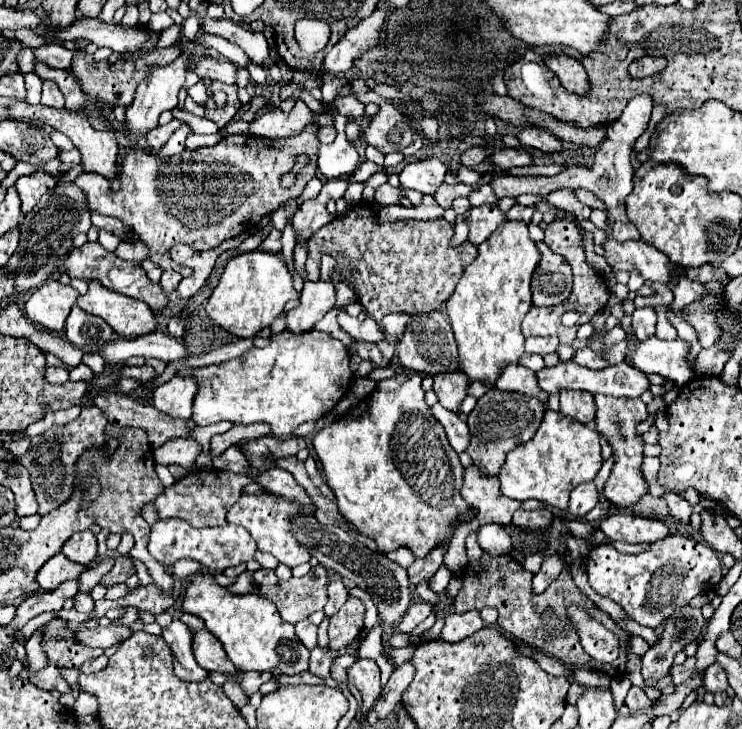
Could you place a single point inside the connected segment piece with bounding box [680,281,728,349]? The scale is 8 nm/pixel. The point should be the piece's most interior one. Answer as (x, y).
(704, 315)

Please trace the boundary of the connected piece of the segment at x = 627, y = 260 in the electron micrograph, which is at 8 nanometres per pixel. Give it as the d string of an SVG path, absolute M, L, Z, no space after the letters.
M610 221L604 227L606 231L606 241L602 243L604 247L604 259L612 269L622 269L622 271L632 271L638 269L640 275L648 281L660 281L668 283L670 273L676 265L670 263L670 259L658 251L654 245L648 245L646 241L616 241L612 237L612 227Z

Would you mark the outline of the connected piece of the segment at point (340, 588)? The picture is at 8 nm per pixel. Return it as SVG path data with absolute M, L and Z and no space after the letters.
M336 579L336 581L332 581L332 583L328 585L328 591L330 591L330 597L328 597L328 603L326 603L326 607L324 607L324 613L326 613L328 617L332 617L332 615L338 613L340 607L346 603L346 599L348 599L348 589L344 587L344 583L342 583L340 579Z

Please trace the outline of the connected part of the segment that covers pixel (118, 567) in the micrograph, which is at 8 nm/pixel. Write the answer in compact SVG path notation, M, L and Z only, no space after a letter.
M120 555L116 557L116 563L112 567L110 573L106 573L102 579L100 579L100 585L104 587L112 587L112 585L118 585L118 583L124 583L130 575L134 575L136 569L134 569L134 563L126 563L126 555Z

